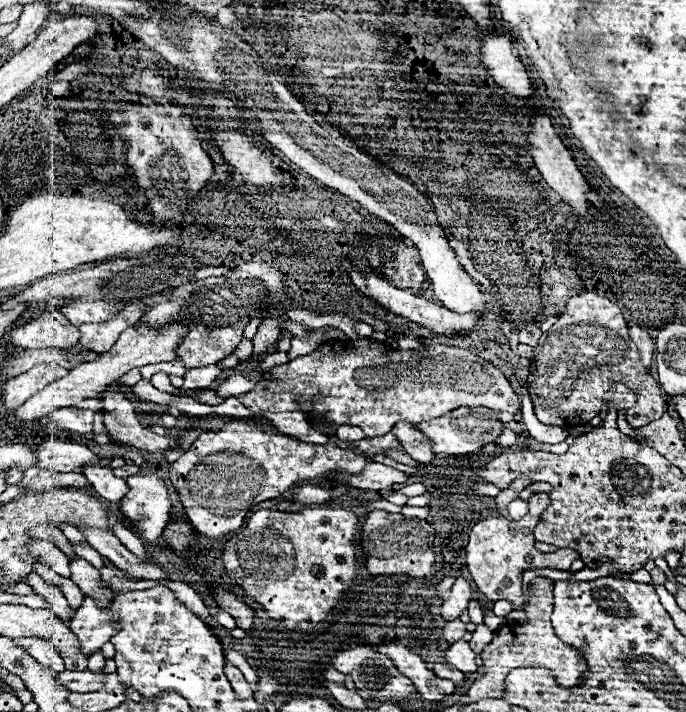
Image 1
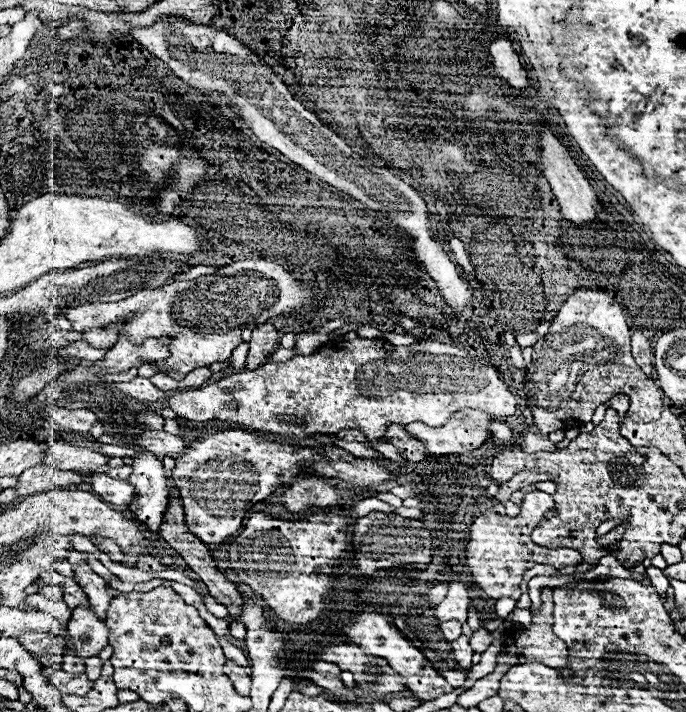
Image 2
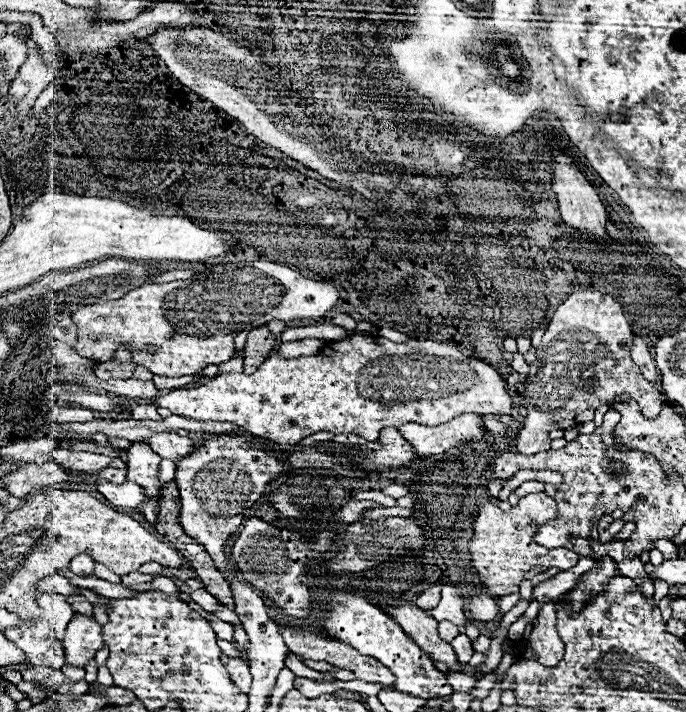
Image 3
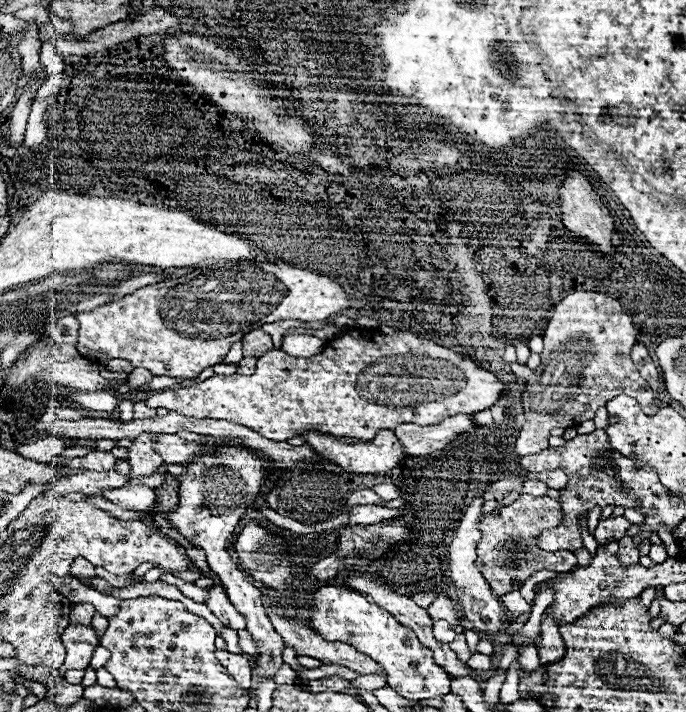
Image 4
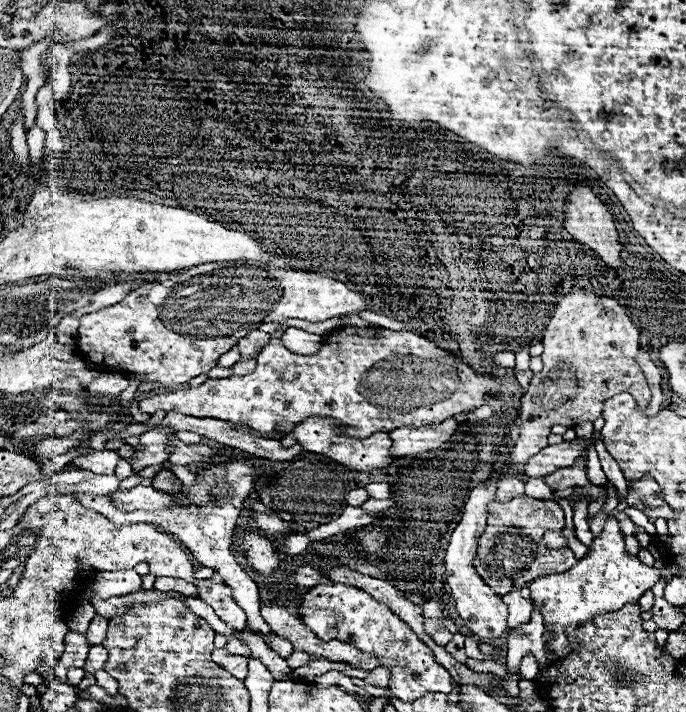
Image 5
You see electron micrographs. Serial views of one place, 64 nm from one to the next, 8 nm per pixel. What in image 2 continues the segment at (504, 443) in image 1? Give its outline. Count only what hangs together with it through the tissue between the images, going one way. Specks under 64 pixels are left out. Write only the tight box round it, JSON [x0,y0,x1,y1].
[490,420,512,442]

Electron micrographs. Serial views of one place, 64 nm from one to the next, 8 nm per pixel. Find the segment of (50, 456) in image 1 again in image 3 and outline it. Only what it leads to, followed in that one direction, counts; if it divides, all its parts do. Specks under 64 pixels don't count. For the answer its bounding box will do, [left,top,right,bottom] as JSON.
[52,446,110,472]

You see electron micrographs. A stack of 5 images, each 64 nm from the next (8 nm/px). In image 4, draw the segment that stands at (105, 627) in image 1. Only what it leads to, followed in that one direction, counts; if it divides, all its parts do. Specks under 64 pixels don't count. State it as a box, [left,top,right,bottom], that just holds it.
[60,622,100,674]

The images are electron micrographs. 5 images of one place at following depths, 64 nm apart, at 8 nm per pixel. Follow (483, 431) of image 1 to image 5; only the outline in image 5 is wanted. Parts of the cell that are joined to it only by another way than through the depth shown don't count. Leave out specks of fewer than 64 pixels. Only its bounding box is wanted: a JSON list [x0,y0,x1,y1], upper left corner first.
[390,418,462,456]

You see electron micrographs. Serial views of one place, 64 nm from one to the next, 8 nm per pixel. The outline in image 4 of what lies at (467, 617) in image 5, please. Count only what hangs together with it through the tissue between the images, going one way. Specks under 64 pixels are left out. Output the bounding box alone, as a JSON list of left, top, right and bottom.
[450,496,506,634]

